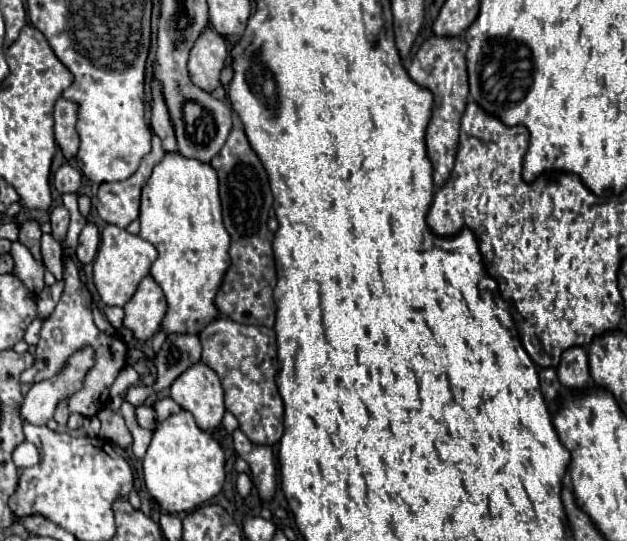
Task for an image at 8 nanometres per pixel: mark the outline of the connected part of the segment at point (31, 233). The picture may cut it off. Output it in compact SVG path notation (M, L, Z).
M25 222L19 228L19 242L23 242L23 246L27 246L33 254L35 260L41 262L41 250L39 250L39 242L41 242L41 228L37 222Z

